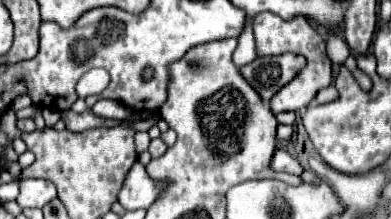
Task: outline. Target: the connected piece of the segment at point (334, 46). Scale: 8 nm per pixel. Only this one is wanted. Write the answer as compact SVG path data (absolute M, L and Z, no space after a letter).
M328 30L328 56L330 56L330 62L332 64L344 64L348 54L350 54L348 44L342 38L338 38L332 30Z

